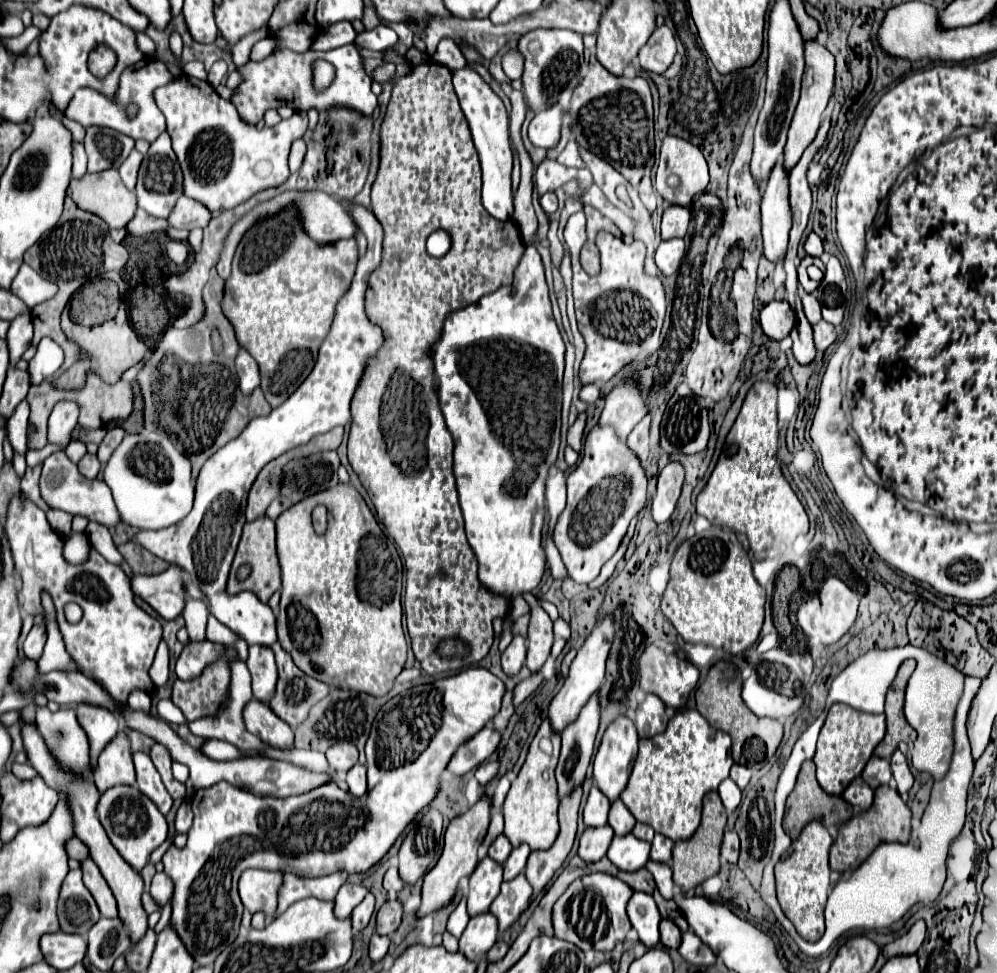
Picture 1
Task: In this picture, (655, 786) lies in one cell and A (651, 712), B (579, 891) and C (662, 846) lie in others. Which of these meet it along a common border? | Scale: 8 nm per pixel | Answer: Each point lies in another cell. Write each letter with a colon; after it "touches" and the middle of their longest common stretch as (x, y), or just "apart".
A: touches (651, 736)
B: apart
C: touches (665, 836)

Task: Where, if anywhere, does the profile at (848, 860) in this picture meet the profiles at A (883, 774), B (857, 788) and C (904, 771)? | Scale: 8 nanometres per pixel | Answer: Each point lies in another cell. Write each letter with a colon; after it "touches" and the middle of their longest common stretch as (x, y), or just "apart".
A: touches (883, 784)
B: touches (871, 803)
C: touches (896, 789)

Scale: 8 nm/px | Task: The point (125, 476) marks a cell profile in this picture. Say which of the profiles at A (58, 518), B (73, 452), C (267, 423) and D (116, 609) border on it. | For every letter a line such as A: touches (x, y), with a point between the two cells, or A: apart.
A: apart
B: apart
C: touches (180, 520)
D: apart

